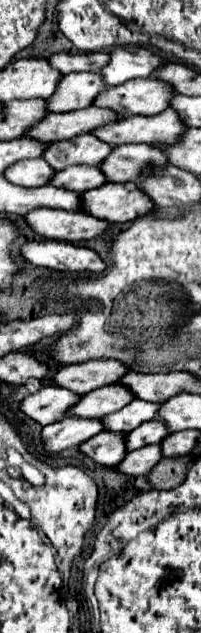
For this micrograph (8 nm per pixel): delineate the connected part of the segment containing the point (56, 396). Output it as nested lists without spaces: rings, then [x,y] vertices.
[[[45,386],[21,402],[21,412],[39,422],[41,426],[47,426],[65,418],[63,412],[67,412],[67,408],[71,408],[75,400],[79,400],[79,396],[75,396],[73,392]]]

